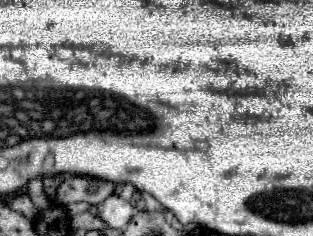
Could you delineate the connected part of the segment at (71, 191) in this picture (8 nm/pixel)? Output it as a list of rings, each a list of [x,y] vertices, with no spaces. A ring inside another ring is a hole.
[[[68,176],[58,188],[58,200],[60,204],[72,204],[72,202],[100,204],[114,192],[114,188],[116,184],[112,182],[90,180],[86,176]]]

